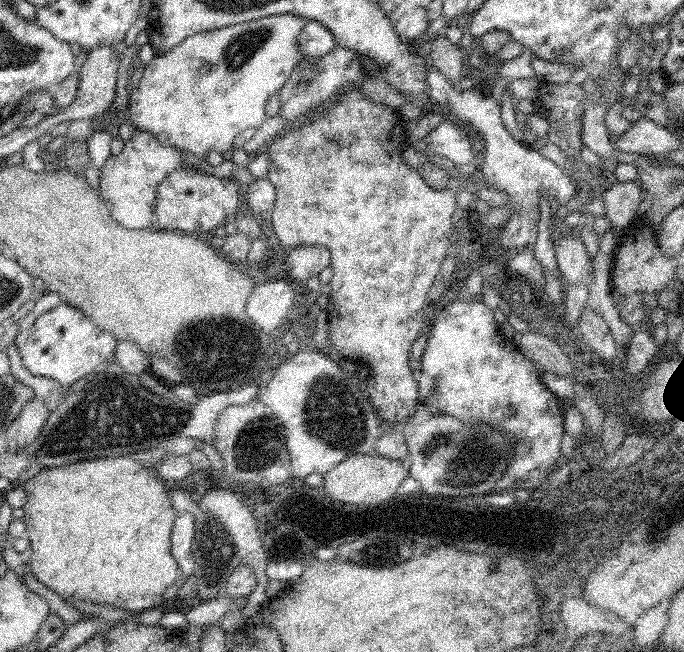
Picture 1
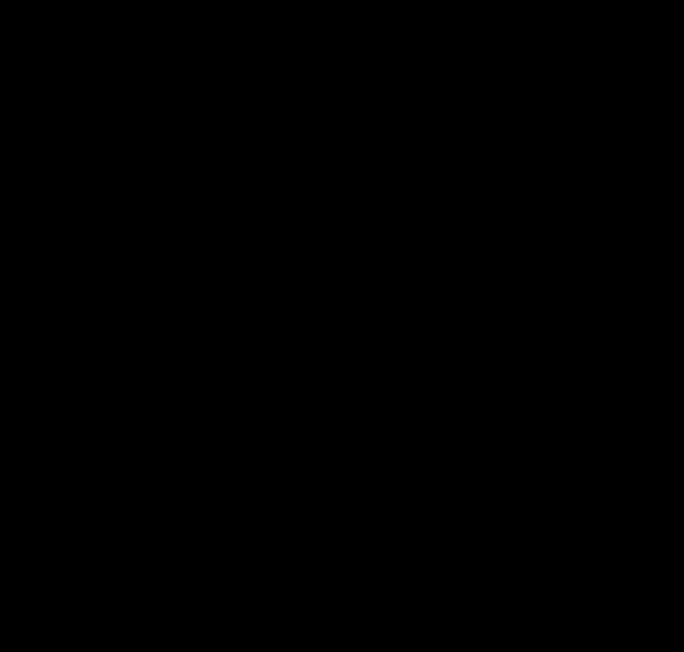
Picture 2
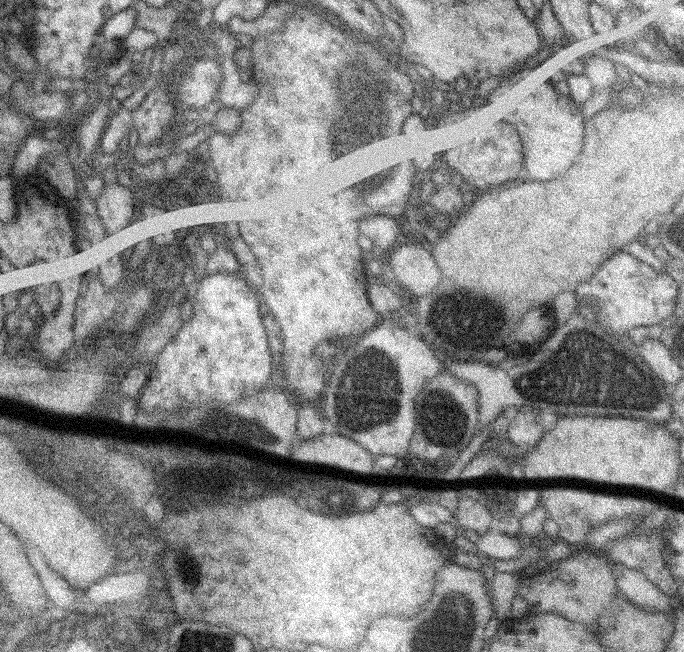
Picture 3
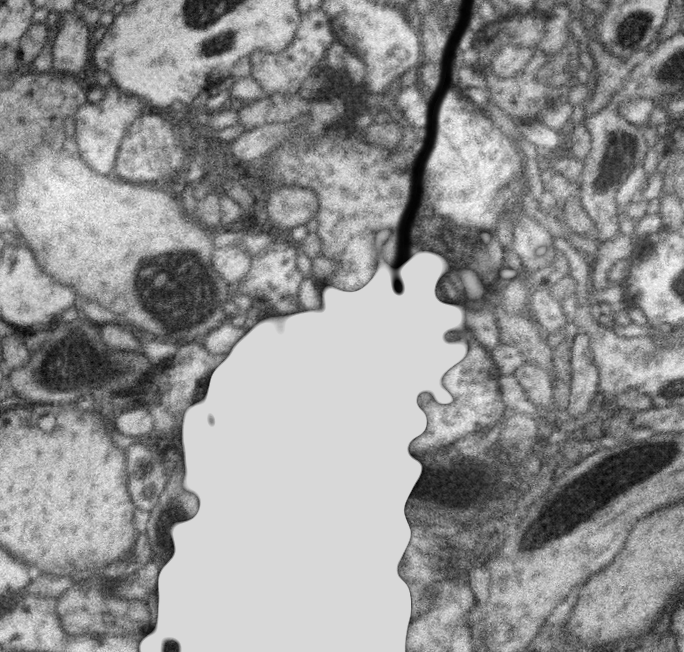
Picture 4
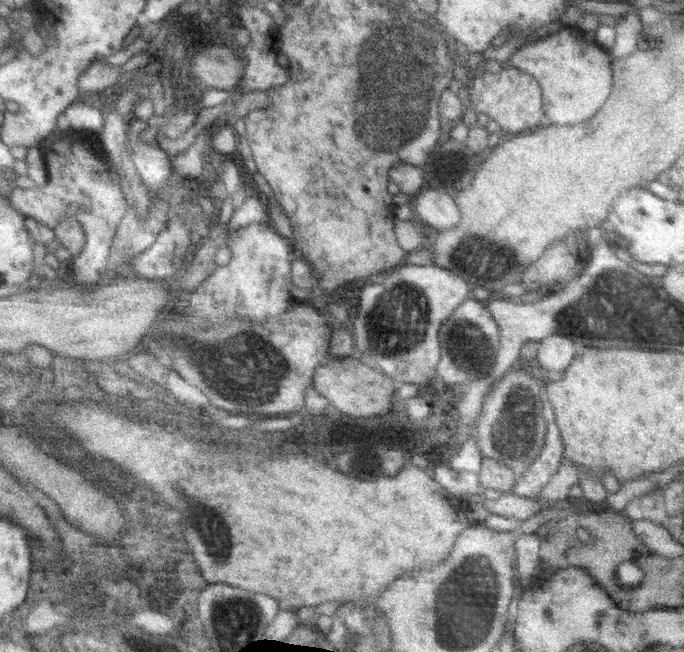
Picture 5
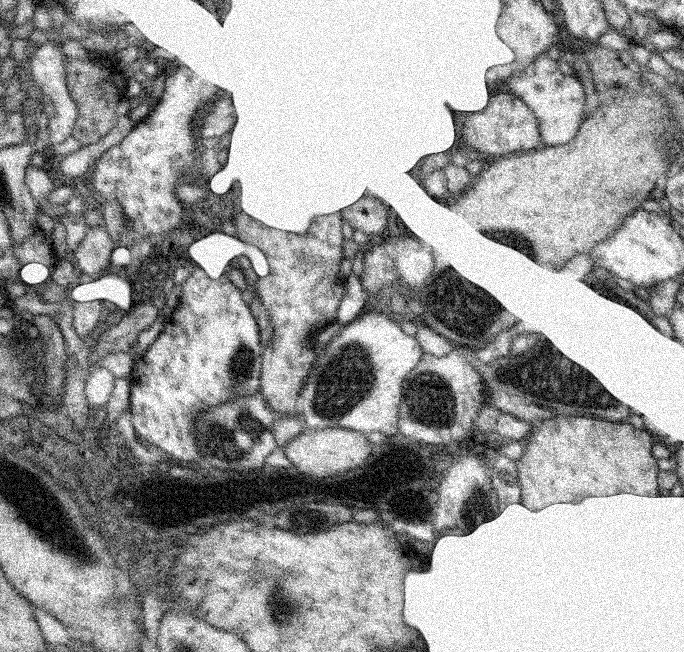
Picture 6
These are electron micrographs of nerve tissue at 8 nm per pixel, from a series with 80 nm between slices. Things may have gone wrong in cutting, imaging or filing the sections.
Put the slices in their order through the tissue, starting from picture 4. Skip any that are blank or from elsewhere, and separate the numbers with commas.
4, 6, 1, 3, 5

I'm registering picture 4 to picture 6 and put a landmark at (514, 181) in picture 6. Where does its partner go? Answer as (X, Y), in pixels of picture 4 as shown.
(149, 210)

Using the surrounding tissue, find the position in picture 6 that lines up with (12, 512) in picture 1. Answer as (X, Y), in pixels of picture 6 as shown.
(670, 463)

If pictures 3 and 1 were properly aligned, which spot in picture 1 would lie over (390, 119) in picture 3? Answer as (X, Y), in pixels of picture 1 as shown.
(282, 183)

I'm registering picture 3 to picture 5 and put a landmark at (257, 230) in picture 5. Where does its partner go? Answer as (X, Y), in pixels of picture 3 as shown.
(228, 282)

